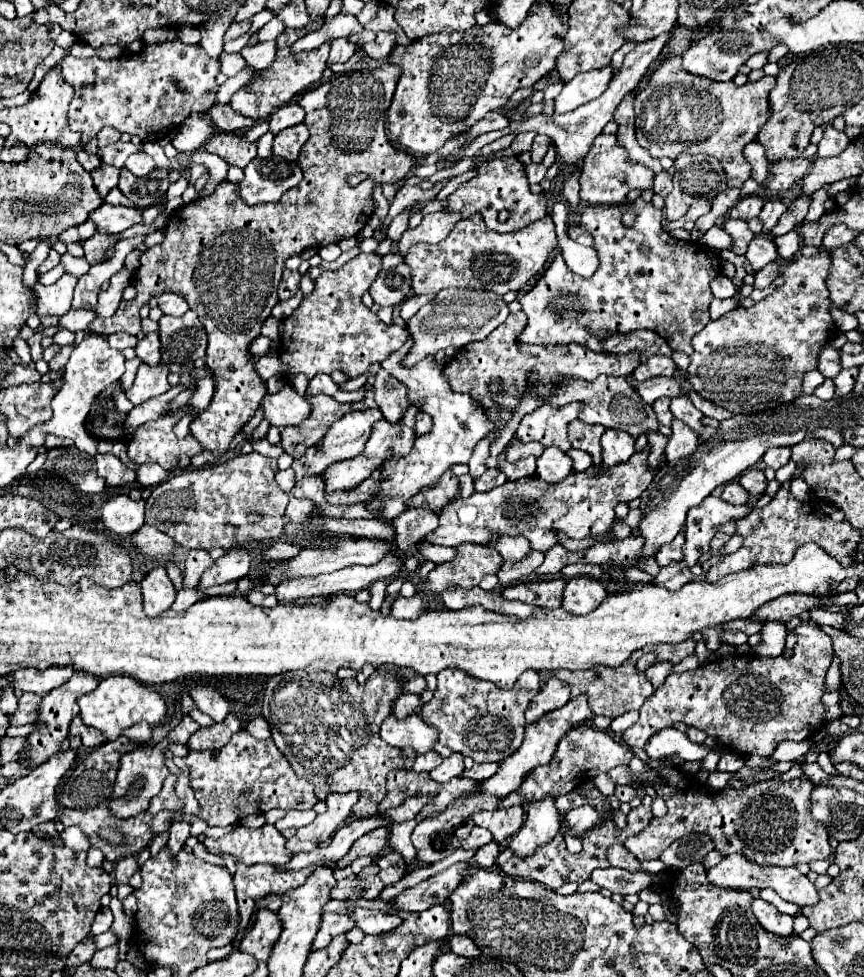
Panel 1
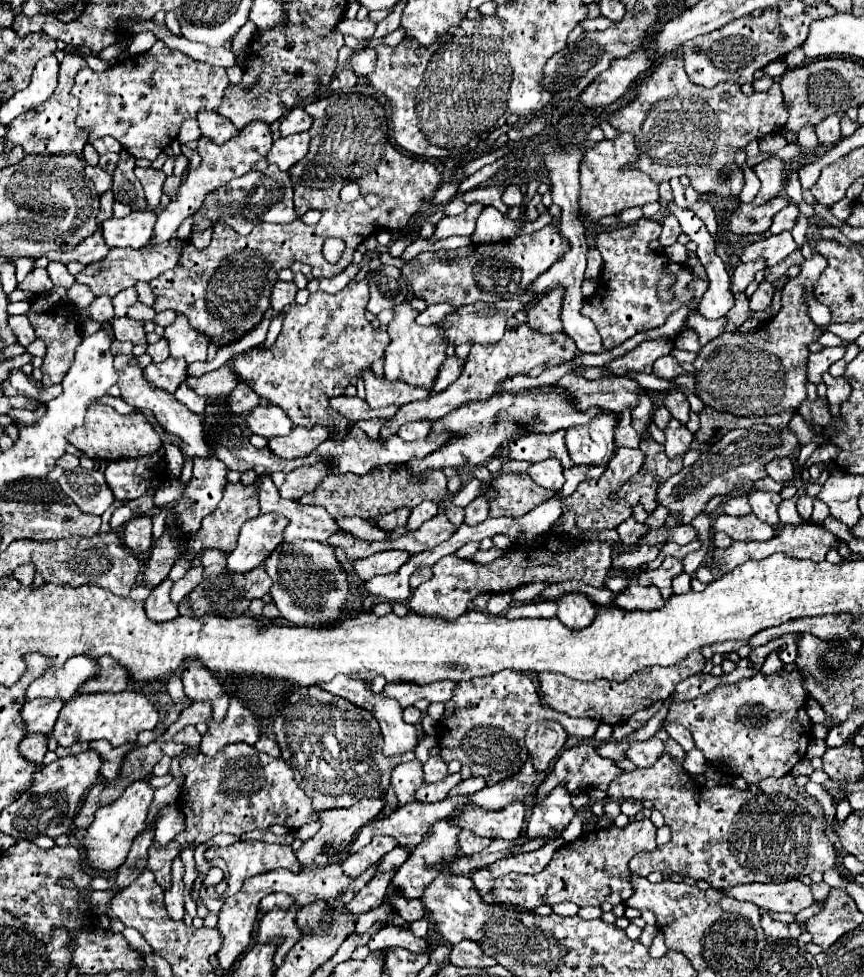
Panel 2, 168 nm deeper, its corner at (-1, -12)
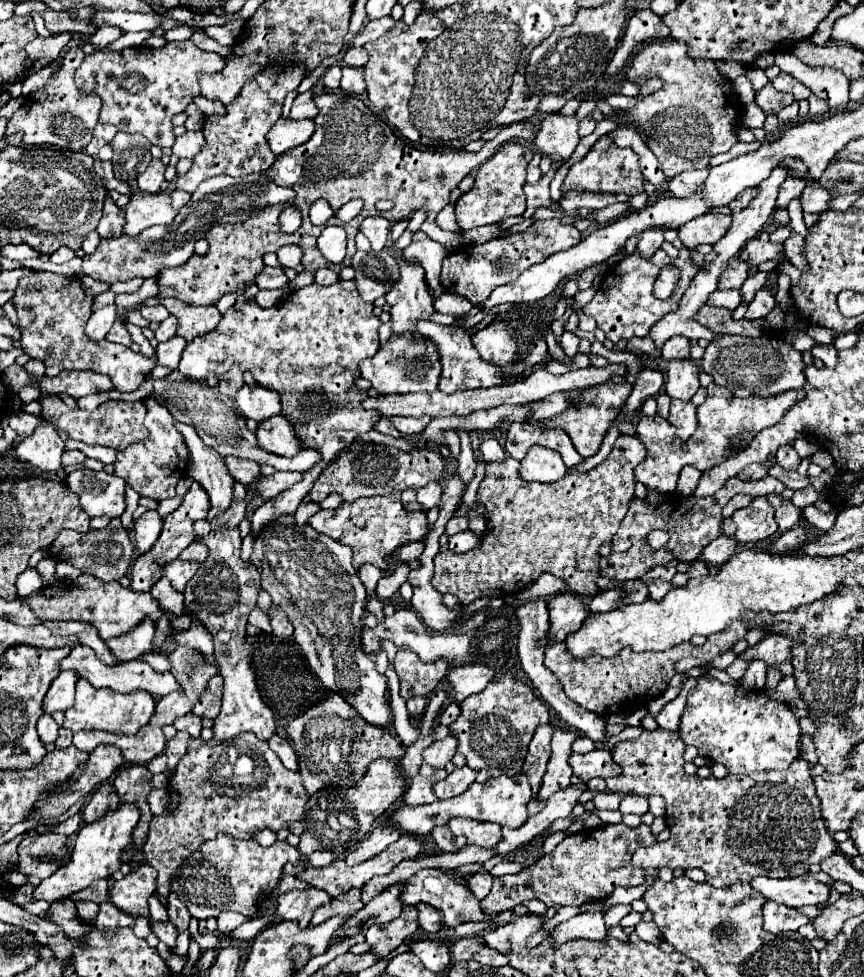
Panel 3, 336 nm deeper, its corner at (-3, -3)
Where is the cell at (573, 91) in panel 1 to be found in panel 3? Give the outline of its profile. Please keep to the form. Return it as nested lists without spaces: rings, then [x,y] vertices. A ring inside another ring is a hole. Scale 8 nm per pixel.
[[[651,10],[635,12],[629,18],[627,32],[623,36],[623,42],[617,48],[615,58],[609,64],[607,76],[615,76],[619,70],[623,70],[627,66],[627,60],[629,60],[629,56],[637,44],[641,44],[645,40],[655,40],[655,38],[667,38],[667,36],[669,36],[669,28],[663,24],[661,16],[657,16]]]

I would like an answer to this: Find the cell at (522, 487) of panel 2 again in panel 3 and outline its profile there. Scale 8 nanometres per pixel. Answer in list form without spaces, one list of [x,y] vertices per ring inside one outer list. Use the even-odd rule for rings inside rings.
[[[619,436],[611,454],[593,470],[577,472],[569,470],[557,482],[541,484],[541,482],[523,482],[519,478],[519,462],[511,456],[501,462],[487,462],[485,478],[477,490],[477,502],[487,512],[487,530],[481,534],[477,548],[455,554],[455,552],[439,552],[433,560],[433,586],[439,592],[451,592],[463,606],[469,606],[477,598],[497,598],[507,594],[517,594],[525,586],[533,584],[541,574],[549,572],[559,576],[567,590],[577,596],[595,596],[599,592],[599,546],[613,540],[621,520],[627,514],[627,504],[635,496],[635,466],[645,458],[645,446],[633,436]]]

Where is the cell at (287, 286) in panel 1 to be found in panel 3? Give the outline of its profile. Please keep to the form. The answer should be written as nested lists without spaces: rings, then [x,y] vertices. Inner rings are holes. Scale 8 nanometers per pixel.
[[[263,266],[263,270],[259,272],[259,276],[255,278],[255,284],[259,290],[277,290],[281,286],[285,286],[289,280],[283,274],[283,268],[271,268],[271,266]]]

